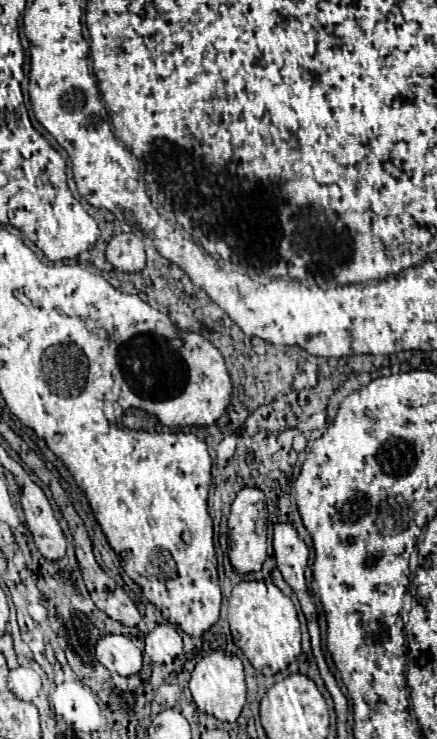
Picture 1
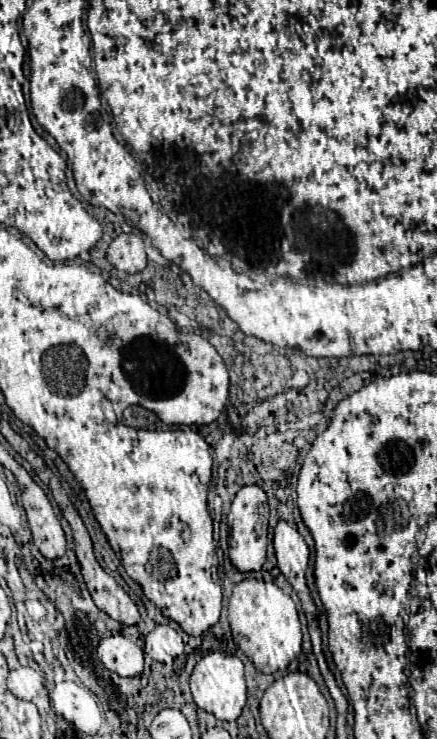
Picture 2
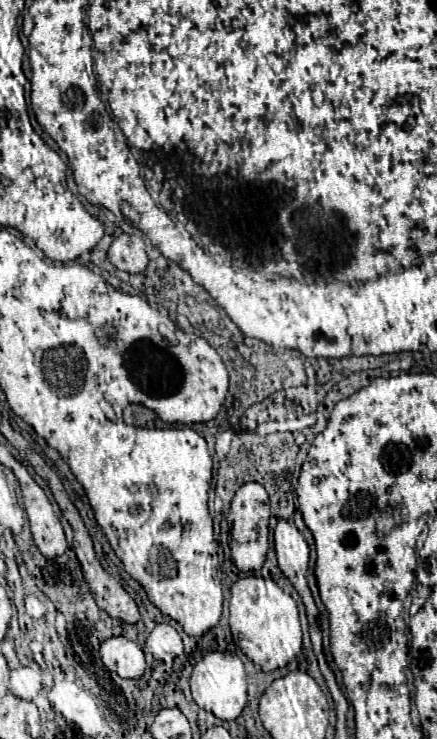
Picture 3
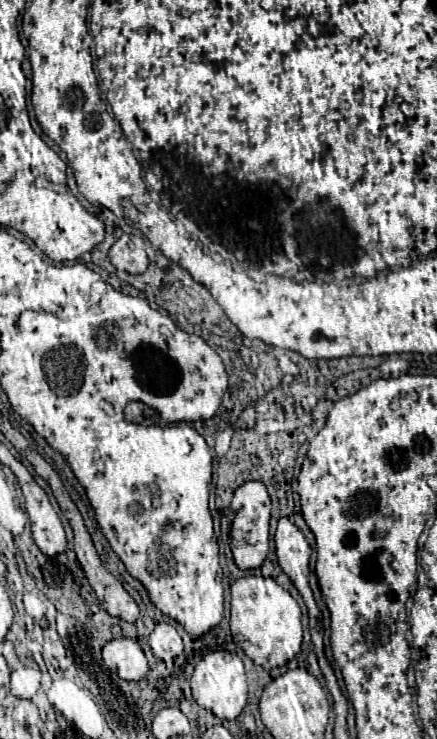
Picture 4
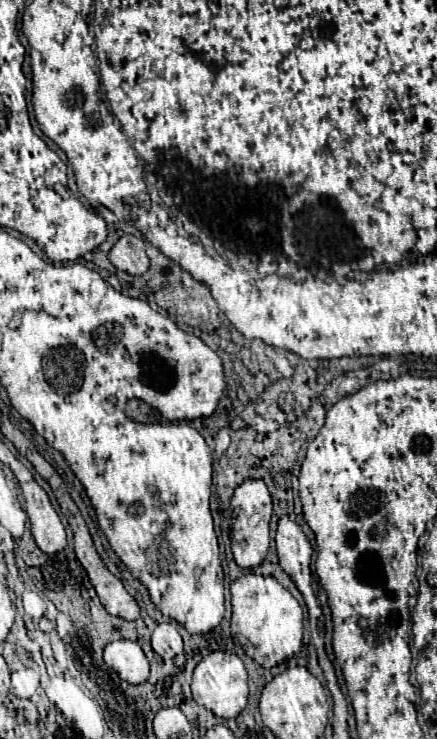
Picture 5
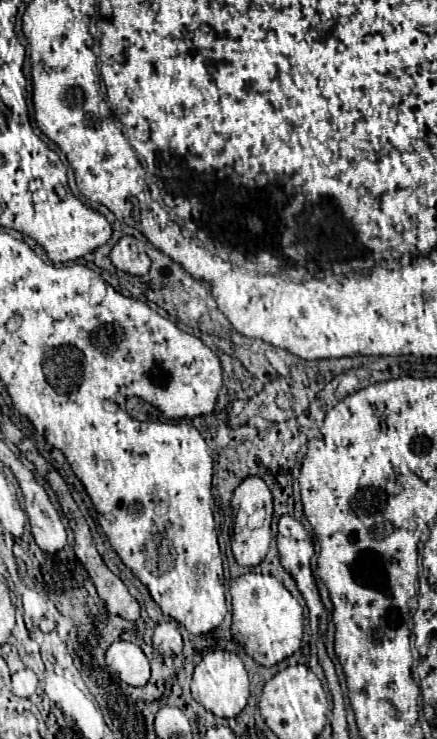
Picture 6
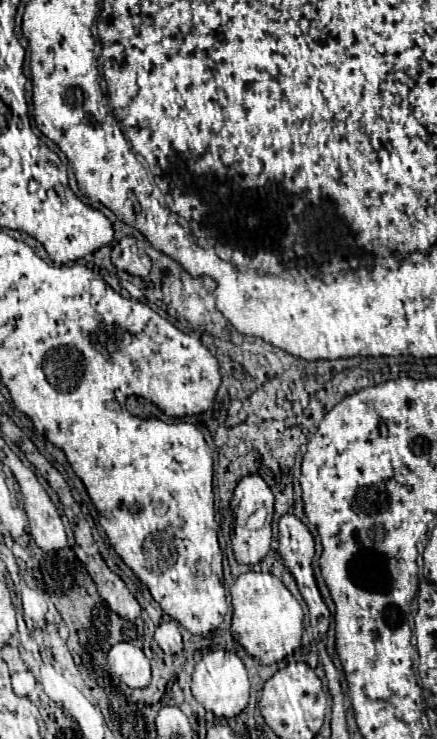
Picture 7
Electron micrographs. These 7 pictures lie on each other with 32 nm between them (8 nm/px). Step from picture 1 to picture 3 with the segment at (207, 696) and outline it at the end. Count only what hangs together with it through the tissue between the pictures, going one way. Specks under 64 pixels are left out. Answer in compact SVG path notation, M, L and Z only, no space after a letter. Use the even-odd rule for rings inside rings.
M230 651L208 652L196 666L190 678L194 702L210 710L220 720L236 720L246 706L246 672L244 664L236 654Z

